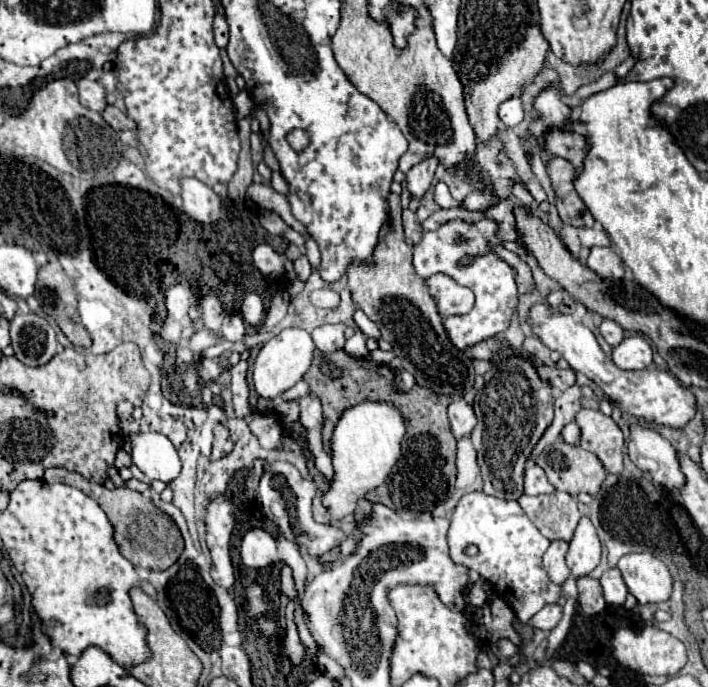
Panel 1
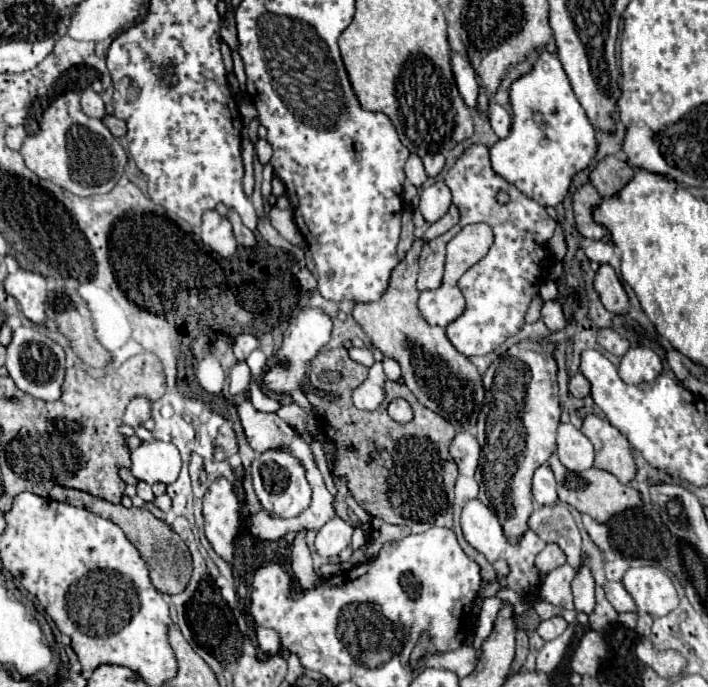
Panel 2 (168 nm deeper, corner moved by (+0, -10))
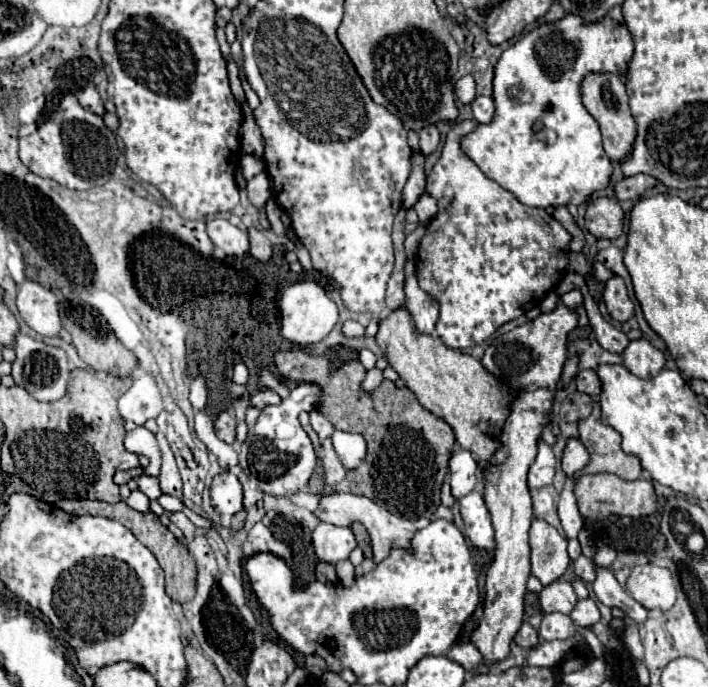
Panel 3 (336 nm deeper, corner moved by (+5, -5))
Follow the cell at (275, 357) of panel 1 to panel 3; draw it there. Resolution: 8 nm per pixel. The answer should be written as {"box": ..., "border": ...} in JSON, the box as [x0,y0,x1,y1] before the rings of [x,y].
{"box":[279,281,339,345],"border":[[[301,281],[301,283],[287,287],[279,301],[279,309],[281,309],[283,337],[299,345],[311,345],[315,341],[325,339],[329,331],[335,327],[335,323],[339,321],[339,311],[337,311],[335,301],[331,301],[327,291],[315,281]]]}

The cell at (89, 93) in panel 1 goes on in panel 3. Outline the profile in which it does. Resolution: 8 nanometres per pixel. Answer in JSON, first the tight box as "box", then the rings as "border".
{"box":[79,85,105,117],"border":[[[93,85],[85,87],[85,89],[79,93],[79,103],[81,103],[87,111],[91,111],[91,113],[95,113],[95,115],[99,115],[99,117],[105,115],[103,99],[99,97],[99,93],[97,93],[97,89],[95,89]]]}

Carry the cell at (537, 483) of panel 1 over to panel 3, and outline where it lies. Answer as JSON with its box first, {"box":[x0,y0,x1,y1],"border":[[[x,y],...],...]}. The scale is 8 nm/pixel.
{"box":[529,439,555,489],"border":[[[539,439],[537,441],[537,459],[533,463],[533,467],[529,469],[529,487],[537,489],[537,487],[545,487],[551,485],[553,475],[555,475],[555,455],[553,449]]]}

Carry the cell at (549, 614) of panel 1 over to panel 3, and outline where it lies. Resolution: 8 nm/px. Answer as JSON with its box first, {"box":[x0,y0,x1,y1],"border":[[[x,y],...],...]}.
{"box":[539,613,577,641],"border":[[[549,613],[549,615],[545,615],[543,621],[541,621],[539,635],[541,635],[545,641],[555,641],[555,639],[575,637],[577,631],[575,631],[575,625],[573,625],[573,621],[571,621],[569,615]]]}

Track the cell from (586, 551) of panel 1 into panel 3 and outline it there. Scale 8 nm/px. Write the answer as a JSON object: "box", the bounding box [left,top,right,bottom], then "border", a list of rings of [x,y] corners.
{"box":[571,599,601,629],"border":[[[585,599],[585,601],[579,601],[575,605],[575,609],[571,611],[571,619],[577,627],[587,627],[591,629],[595,623],[601,621],[601,615],[599,615],[599,609],[595,605],[593,599]]]}

